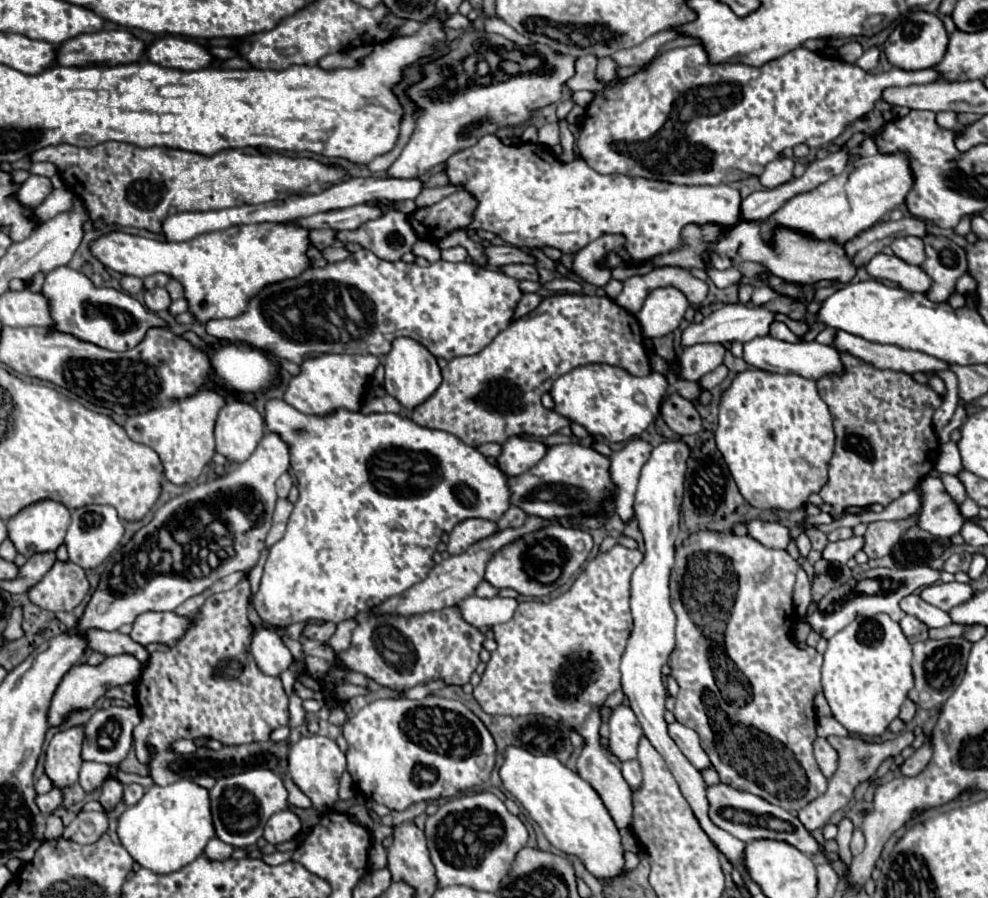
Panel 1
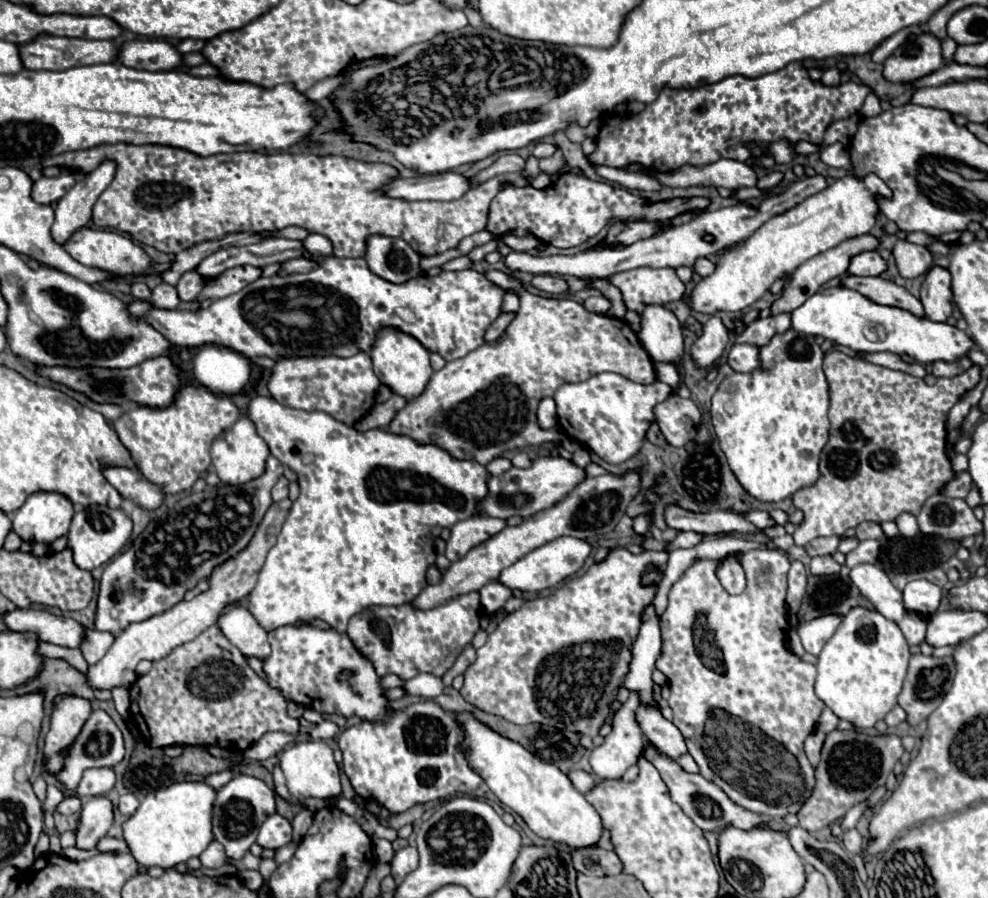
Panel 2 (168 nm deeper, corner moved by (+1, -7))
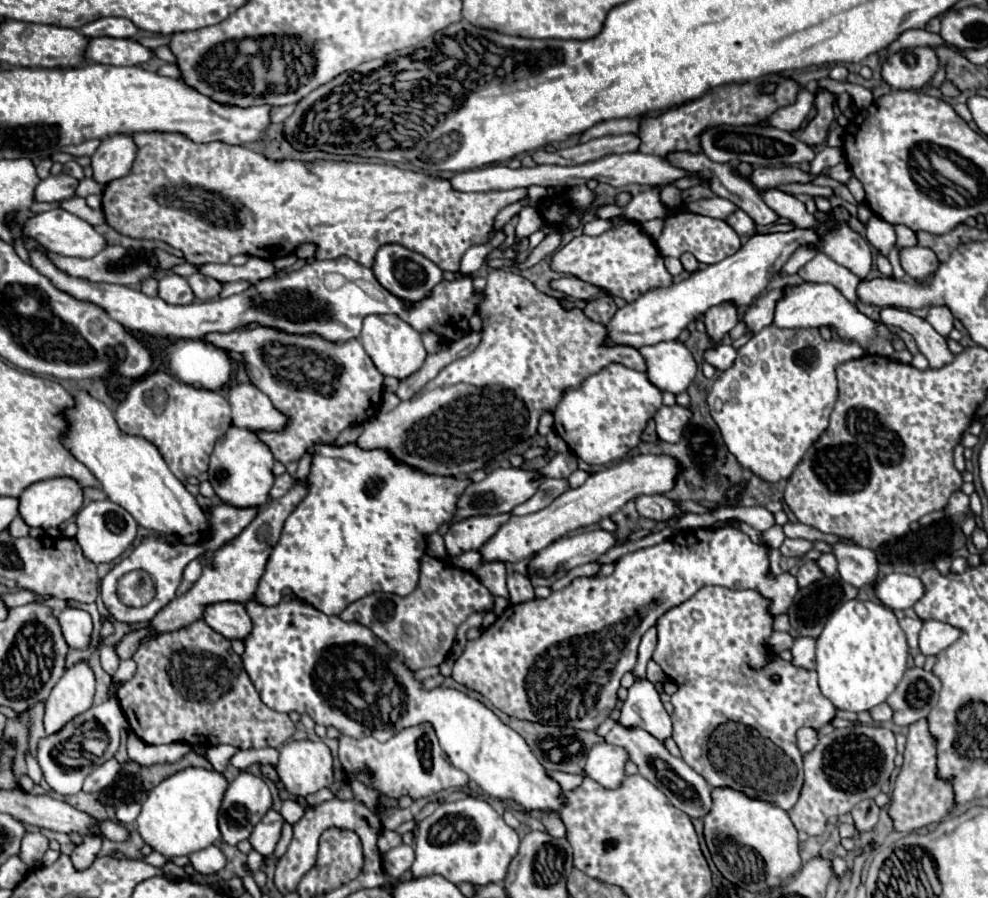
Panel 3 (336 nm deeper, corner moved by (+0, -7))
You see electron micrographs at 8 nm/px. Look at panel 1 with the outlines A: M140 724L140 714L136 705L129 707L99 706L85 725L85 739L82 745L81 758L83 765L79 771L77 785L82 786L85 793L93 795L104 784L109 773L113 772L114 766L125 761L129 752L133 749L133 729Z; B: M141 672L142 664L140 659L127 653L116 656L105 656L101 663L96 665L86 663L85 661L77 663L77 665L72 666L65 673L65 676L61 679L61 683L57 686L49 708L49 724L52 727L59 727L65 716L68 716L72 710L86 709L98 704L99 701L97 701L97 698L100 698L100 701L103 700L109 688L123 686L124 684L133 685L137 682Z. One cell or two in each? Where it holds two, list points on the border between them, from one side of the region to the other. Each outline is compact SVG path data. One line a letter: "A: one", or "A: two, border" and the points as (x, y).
A: two, border (83, 761), (92, 760), (113, 766)
B: one

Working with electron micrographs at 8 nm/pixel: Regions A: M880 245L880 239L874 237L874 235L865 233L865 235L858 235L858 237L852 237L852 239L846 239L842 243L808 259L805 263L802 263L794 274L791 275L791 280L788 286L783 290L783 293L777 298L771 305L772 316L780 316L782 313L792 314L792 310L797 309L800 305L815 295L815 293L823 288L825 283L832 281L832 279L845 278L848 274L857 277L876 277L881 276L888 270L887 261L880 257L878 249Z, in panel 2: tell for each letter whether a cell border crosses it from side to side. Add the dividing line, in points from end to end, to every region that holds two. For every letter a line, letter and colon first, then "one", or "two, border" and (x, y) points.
A: two, border (876, 251), (867, 250), (857, 253), (849, 261), (848, 273)

